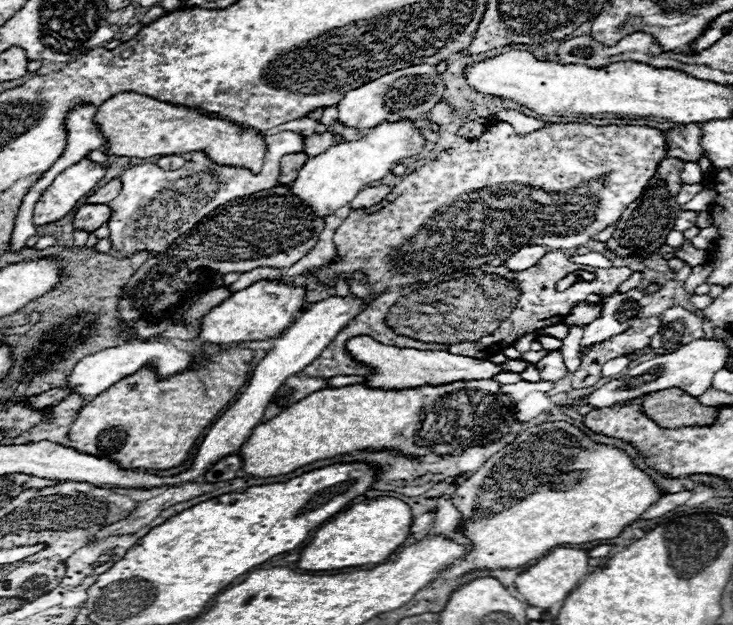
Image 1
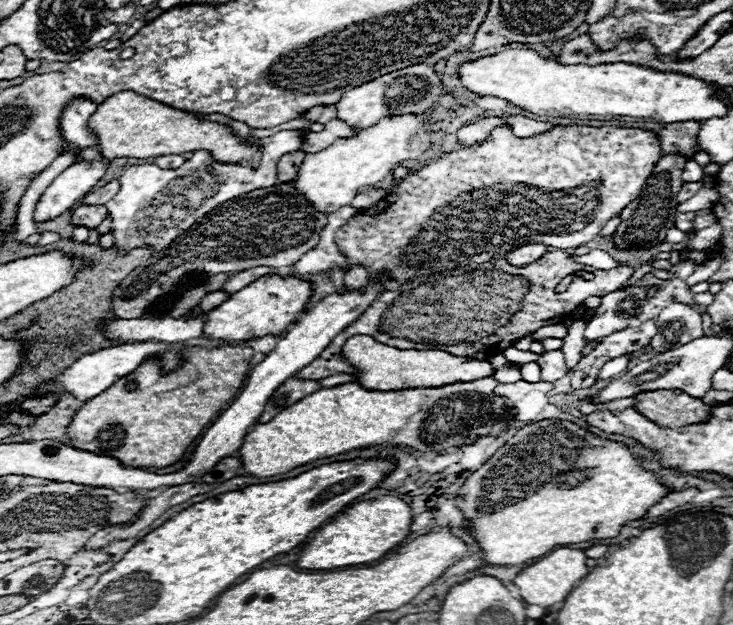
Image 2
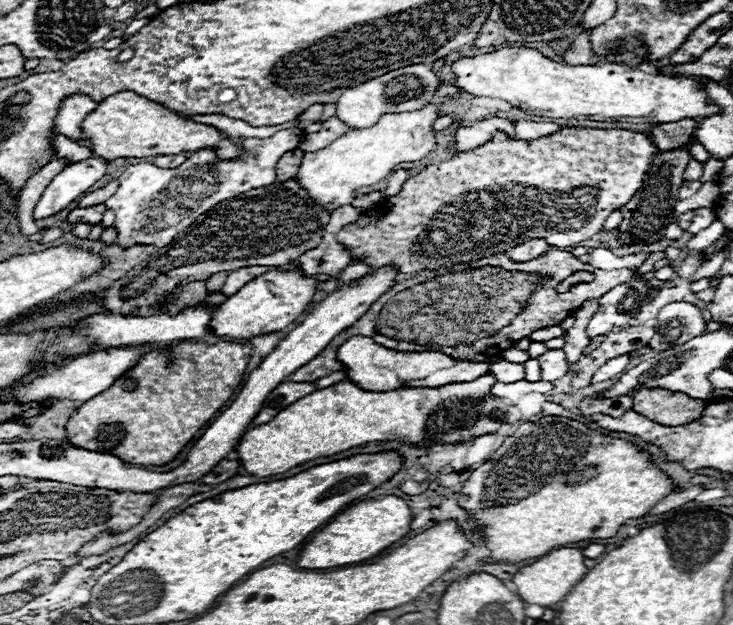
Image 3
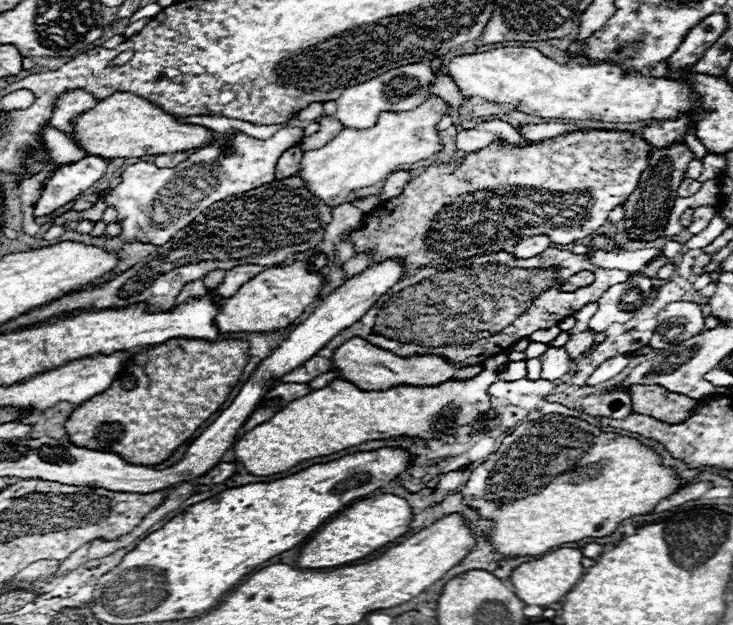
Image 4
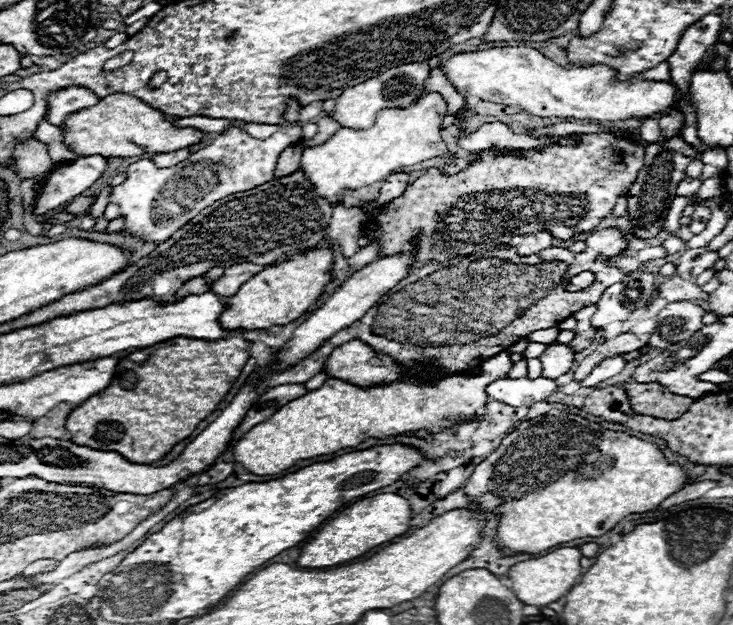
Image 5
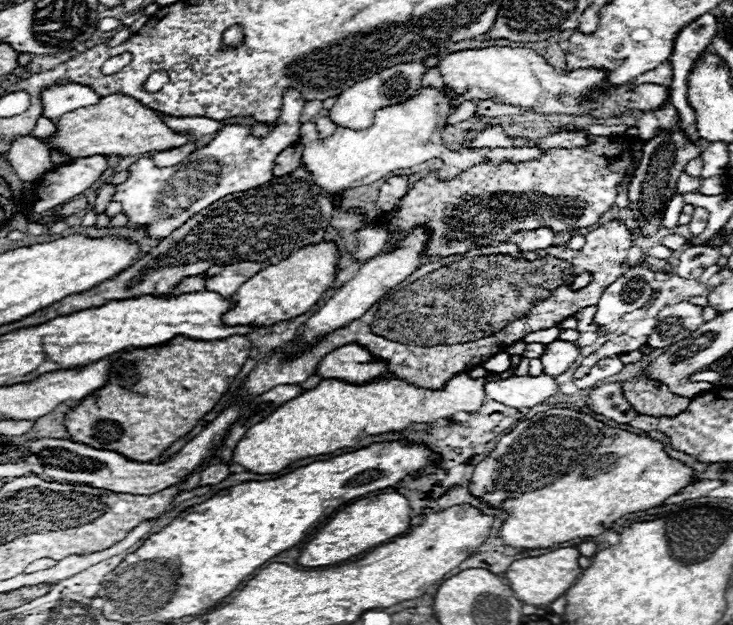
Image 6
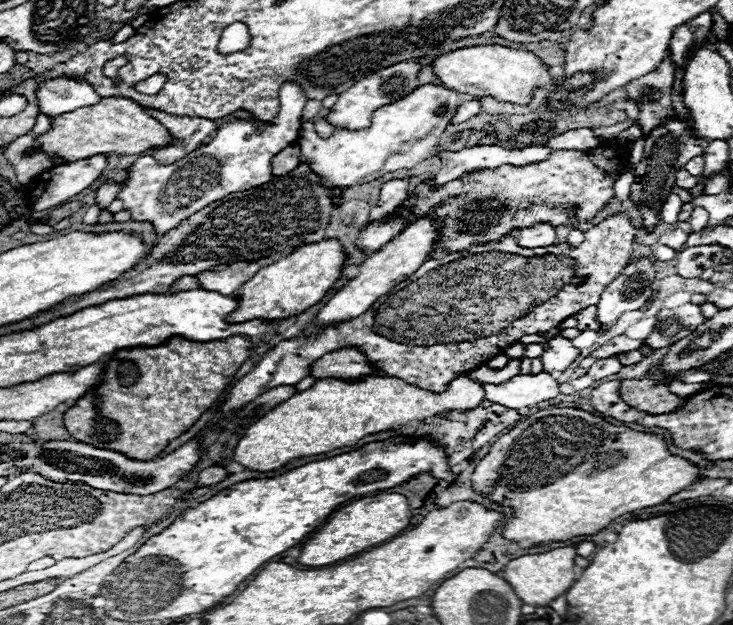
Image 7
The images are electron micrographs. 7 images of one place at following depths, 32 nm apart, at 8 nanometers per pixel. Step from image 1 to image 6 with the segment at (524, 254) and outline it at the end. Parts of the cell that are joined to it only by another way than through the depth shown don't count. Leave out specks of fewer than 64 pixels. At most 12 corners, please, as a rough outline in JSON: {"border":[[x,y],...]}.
{"border":[[548,228],[514,234],[520,250],[548,248],[554,232]]}

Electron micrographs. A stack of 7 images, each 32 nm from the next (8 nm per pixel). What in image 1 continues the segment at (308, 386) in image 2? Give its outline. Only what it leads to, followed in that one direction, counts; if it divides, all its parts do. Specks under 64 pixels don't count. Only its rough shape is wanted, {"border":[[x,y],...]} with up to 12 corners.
{"border":[[292,376],[266,406],[262,422],[326,388],[324,378]]}

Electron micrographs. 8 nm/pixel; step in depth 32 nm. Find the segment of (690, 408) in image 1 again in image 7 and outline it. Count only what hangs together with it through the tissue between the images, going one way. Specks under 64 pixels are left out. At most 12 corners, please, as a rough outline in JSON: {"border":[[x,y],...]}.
{"border":[[650,378],[622,380],[618,394],[648,414],[684,404]]}

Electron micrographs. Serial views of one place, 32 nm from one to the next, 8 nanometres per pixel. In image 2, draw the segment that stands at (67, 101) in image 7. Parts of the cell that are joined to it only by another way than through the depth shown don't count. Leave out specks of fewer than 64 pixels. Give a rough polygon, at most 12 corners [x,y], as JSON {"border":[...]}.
{"border":[[88,98],[70,100],[60,132],[78,148],[92,146],[86,120],[96,112]]}

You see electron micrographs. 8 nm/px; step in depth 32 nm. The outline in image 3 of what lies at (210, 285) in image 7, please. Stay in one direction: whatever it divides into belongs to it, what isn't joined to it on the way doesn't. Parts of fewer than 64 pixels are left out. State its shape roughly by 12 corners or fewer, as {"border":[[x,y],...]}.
{"border":[[246,266],[228,272],[218,292],[232,296],[256,276],[268,272],[268,266]]}

